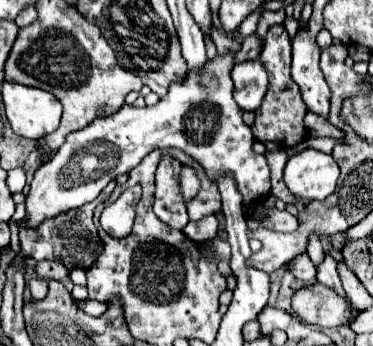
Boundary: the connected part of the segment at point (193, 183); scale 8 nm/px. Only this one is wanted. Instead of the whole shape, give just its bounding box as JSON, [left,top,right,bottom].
[181,167,199,201]

